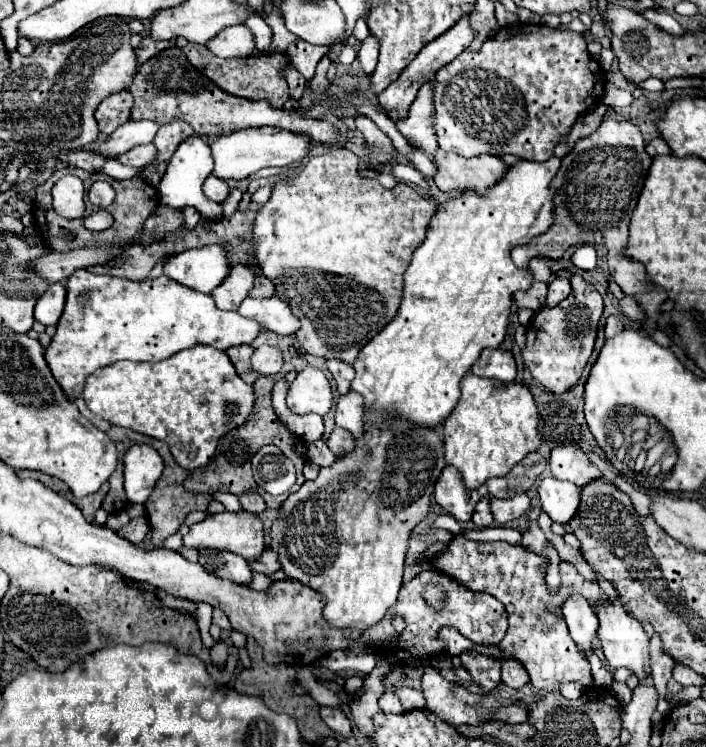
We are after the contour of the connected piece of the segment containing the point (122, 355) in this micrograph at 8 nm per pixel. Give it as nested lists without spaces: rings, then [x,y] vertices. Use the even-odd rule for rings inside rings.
[[[76,270],[68,278],[66,288],[68,304],[64,306],[50,346],[44,350],[44,358],[48,366],[52,366],[52,374],[68,400],[76,400],[82,394],[84,382],[94,370],[112,362],[158,362],[196,344],[226,350],[240,344],[252,344],[260,332],[256,320],[244,318],[238,312],[224,312],[216,308],[210,294],[176,284],[166,276],[152,282],[134,282]]]

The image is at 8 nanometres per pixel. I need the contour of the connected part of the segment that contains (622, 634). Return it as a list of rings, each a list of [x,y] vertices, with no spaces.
[[[616,596],[616,600],[608,600],[608,598],[602,598],[602,602],[598,602],[594,606],[594,612],[598,616],[598,640],[602,644],[602,650],[606,654],[606,660],[612,668],[630,668],[640,680],[646,678],[646,664],[650,662],[650,654],[648,654],[648,636],[642,628],[642,624],[632,616],[628,614],[628,610],[624,608],[624,602],[620,596]]]

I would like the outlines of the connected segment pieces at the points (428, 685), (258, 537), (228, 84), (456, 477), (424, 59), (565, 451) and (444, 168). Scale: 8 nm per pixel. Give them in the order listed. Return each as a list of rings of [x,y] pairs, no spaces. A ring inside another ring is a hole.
[[[426,666],[422,676],[422,692],[426,709],[436,712],[452,726],[480,724],[488,714],[500,708],[498,702],[480,702],[480,694],[470,693],[464,686],[445,680],[439,670]]]
[[[246,510],[238,512],[220,512],[220,514],[210,514],[206,520],[190,526],[190,532],[184,536],[184,544],[198,548],[198,546],[208,546],[216,550],[228,550],[234,552],[246,560],[256,558],[264,550],[264,536],[262,536],[262,520],[256,514],[250,514]]]
[[[184,38],[176,40],[176,46],[186,54],[190,64],[202,72],[206,78],[210,78],[218,88],[222,88],[228,94],[236,94],[240,98],[248,100],[266,100],[274,108],[282,108],[286,102],[286,80],[282,76],[282,68],[288,62],[284,54],[272,54],[272,56],[250,56],[250,58],[216,58],[206,46],[192,44]]]
[[[446,466],[434,486],[434,500],[460,522],[468,522],[472,518],[474,506],[488,494],[486,488],[468,490],[460,478],[460,472],[454,466]]]
[[[466,16],[466,18],[460,18],[460,22],[456,22],[456,26],[452,26],[452,30],[444,32],[444,36],[436,38],[436,42],[430,42],[428,46],[424,46],[424,50],[420,50],[420,54],[404,68],[404,74],[400,74],[400,78],[396,82],[392,82],[392,86],[388,86],[378,96],[378,106],[382,108],[382,112],[386,112],[388,118],[392,118],[394,122],[404,120],[408,116],[408,110],[410,110],[412,102],[416,100],[416,94],[422,88],[422,84],[428,82],[428,80],[432,80],[434,74],[442,66],[446,66],[448,62],[452,62],[464,48],[468,48],[472,40],[474,40],[474,30],[470,28],[470,16]]]
[[[558,446],[550,454],[550,470],[558,480],[576,482],[576,486],[586,486],[592,480],[602,478],[602,472],[586,458],[586,454],[576,446]]]
[[[436,150],[432,158],[436,164],[434,182],[444,192],[464,192],[472,188],[478,194],[484,194],[508,168],[498,156],[492,154],[464,158],[454,152]]]

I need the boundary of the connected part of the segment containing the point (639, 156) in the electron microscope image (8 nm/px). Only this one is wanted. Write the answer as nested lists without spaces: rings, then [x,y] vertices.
[[[606,116],[600,124],[600,128],[588,136],[578,140],[576,148],[562,158],[562,168],[558,170],[558,174],[552,180],[552,188],[556,192],[554,196],[554,224],[552,228],[542,234],[540,238],[536,238],[530,246],[517,246],[512,249],[511,258],[516,262],[516,266],[526,266],[534,256],[550,256],[552,260],[562,258],[564,250],[568,250],[568,246],[580,246],[580,244],[604,244],[608,248],[608,266],[610,272],[616,280],[616,284],[622,288],[622,292],[626,296],[636,298],[636,302],[640,304],[640,308],[646,312],[644,318],[644,330],[652,332],[658,330],[658,318],[660,318],[660,306],[666,302],[666,292],[658,286],[652,284],[652,280],[648,278],[644,264],[640,262],[632,262],[628,258],[622,256],[622,250],[628,242],[628,224],[630,224],[630,214],[634,212],[634,206],[638,202],[638,194],[642,190],[644,178],[646,178],[646,170],[648,170],[648,154],[644,150],[644,138],[638,130],[638,126],[634,126],[628,120],[618,120],[618,116]]]

